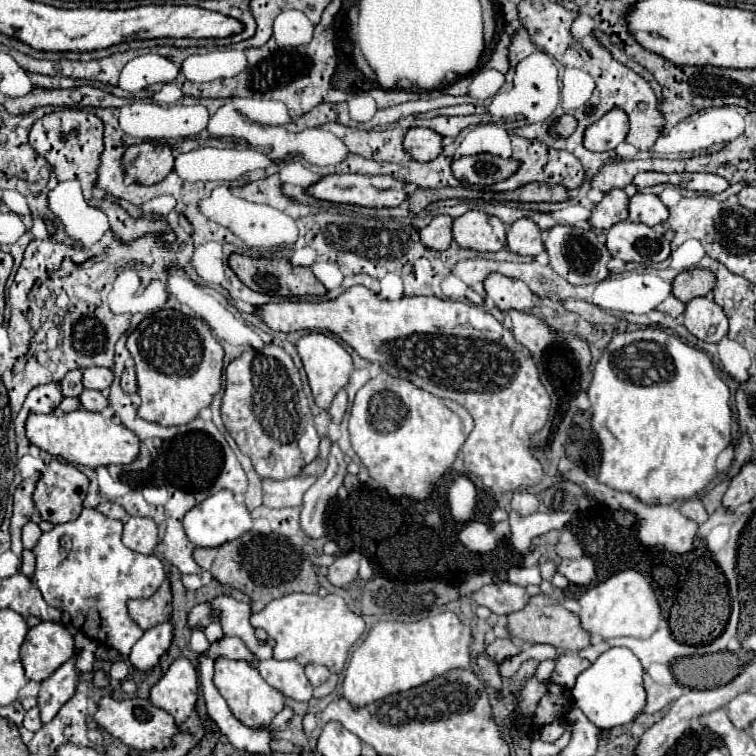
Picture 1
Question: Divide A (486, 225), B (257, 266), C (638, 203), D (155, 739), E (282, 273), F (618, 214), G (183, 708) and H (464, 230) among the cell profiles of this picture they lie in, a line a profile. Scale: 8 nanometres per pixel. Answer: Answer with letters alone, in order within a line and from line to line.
A H
B E
C
D
F
G

